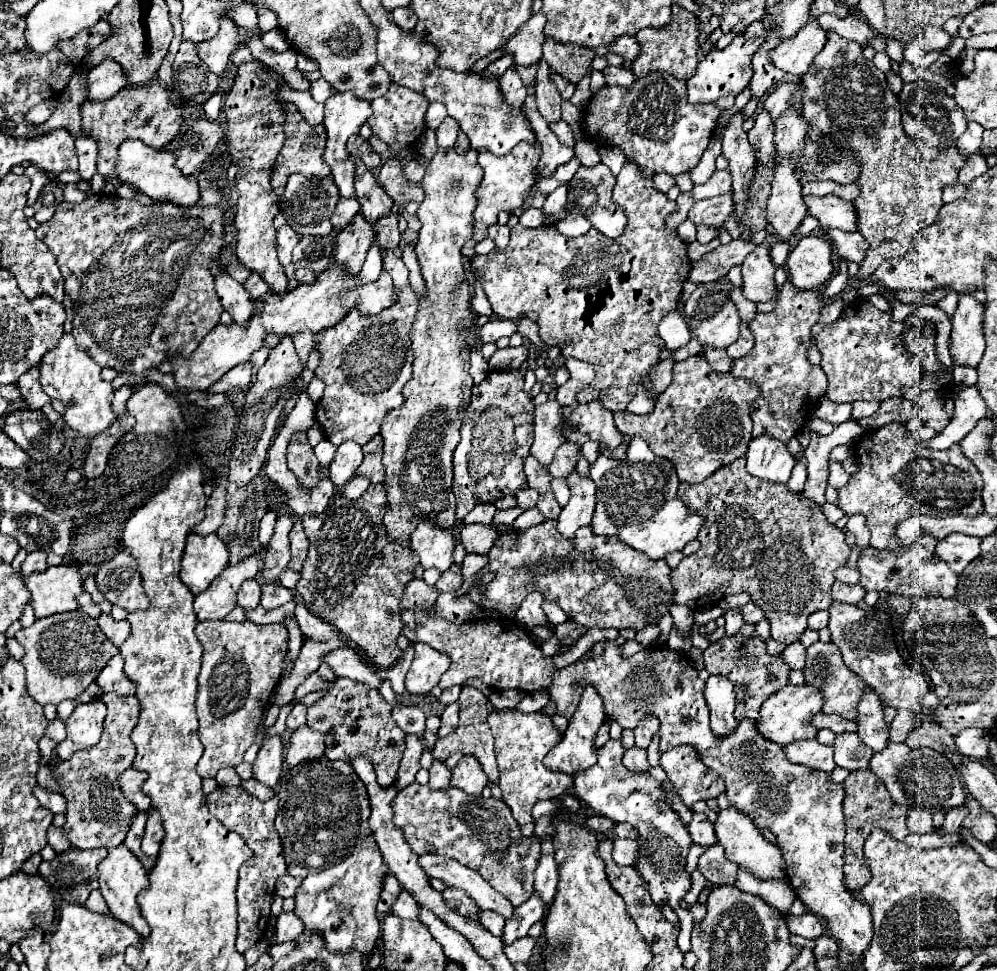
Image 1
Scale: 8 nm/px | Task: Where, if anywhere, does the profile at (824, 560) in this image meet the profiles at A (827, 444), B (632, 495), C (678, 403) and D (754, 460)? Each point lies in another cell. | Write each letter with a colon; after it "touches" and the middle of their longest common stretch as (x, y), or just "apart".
A: touches (811, 498)
B: touches (690, 509)
C: touches (712, 473)
D: touches (758, 477)

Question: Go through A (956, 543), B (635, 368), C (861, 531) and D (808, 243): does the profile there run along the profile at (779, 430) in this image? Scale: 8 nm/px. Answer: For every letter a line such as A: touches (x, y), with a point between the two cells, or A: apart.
A: apart
B: apart
C: apart
D: touches (799, 288)

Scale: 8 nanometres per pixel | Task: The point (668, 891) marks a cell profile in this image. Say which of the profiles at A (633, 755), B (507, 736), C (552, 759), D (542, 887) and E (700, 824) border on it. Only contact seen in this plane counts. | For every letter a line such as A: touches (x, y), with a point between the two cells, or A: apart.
A: touches (627, 767)
B: touches (572, 782)
C: touches (589, 767)
D: apart
E: touches (689, 833)

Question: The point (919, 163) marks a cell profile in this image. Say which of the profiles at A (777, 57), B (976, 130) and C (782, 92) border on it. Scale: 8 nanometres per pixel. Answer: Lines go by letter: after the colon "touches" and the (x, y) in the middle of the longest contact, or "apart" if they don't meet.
A: touches (815, 55)
B: touches (961, 152)
C: touches (803, 96)

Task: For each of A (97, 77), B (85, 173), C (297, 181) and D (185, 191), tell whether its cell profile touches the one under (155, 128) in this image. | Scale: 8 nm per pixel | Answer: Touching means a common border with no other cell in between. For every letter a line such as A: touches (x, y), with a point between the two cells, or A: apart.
A: touches (107, 98)
B: touches (96, 148)
C: apart
D: touches (127, 140)

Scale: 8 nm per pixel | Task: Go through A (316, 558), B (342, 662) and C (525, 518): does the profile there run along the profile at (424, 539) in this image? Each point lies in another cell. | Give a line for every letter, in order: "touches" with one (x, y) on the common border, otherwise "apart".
A: touches (413, 551)
B: apart
C: apart

